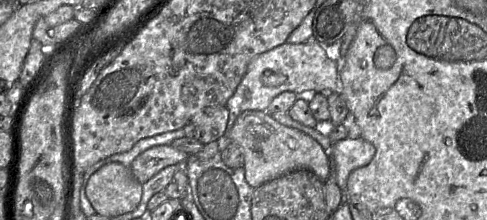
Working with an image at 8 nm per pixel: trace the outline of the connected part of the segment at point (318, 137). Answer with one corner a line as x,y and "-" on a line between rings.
277,112
272,114
278,123
300,130
314,138
325,152
332,156
336,180
339,188
343,192
345,202
345,189
350,173
360,167
368,165
375,155
375,147
362,137
357,139
346,138
334,144
327,136
319,133
315,128
303,125
293,120
288,112

